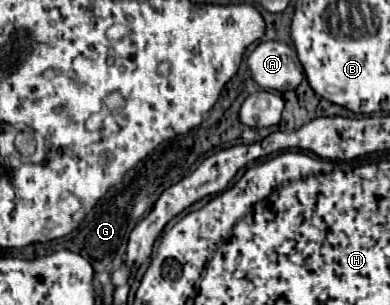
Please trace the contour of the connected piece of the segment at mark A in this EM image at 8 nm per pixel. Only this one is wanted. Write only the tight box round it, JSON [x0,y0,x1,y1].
[248,42,302,90]

